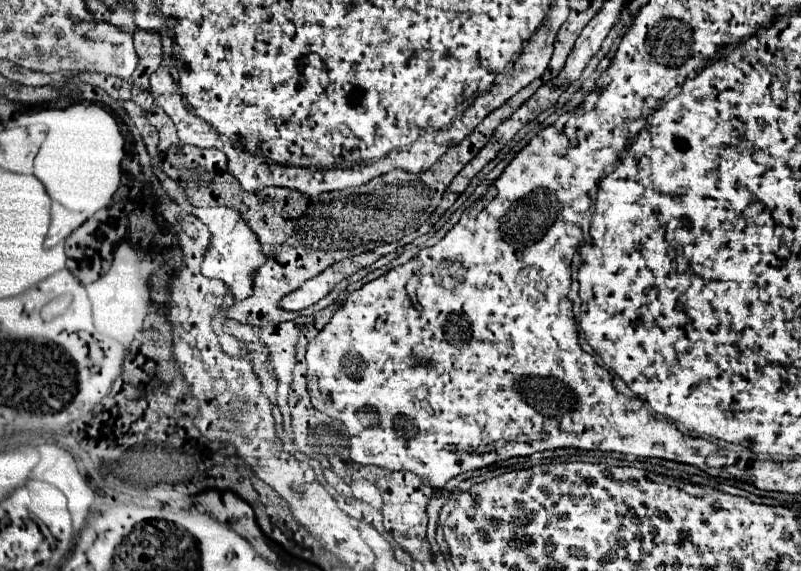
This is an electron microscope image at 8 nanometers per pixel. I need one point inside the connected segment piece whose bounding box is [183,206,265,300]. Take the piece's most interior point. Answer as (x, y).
(233, 254)

